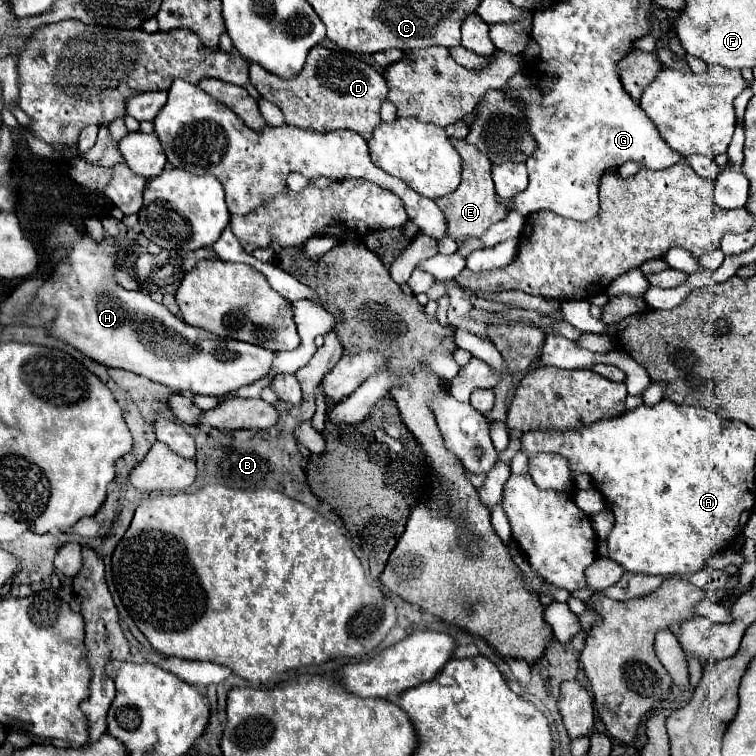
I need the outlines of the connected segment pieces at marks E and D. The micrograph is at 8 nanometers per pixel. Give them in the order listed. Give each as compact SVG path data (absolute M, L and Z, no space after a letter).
M451 139L455 149L459 151L461 159L463 159L463 181L461 185L445 195L445 197L439 197L435 203L439 205L439 209L445 213L445 219L449 223L449 229L447 229L447 235L451 239L457 239L457 237L481 237L483 231L501 221L503 217L507 217L507 207L501 205L495 189L493 189L493 179L491 179L491 161L487 161L487 155L483 155L479 149L475 149L473 145L469 145L467 141L457 141L457 139Z
M317 45L307 55L301 73L291 81L283 81L253 63L249 67L249 77L255 89L261 93L261 97L275 103L283 111L285 121L289 125L311 129L317 133L351 129L367 141L375 125L381 123L379 107L387 99L385 79L371 65L359 61L349 53L329 51Z

